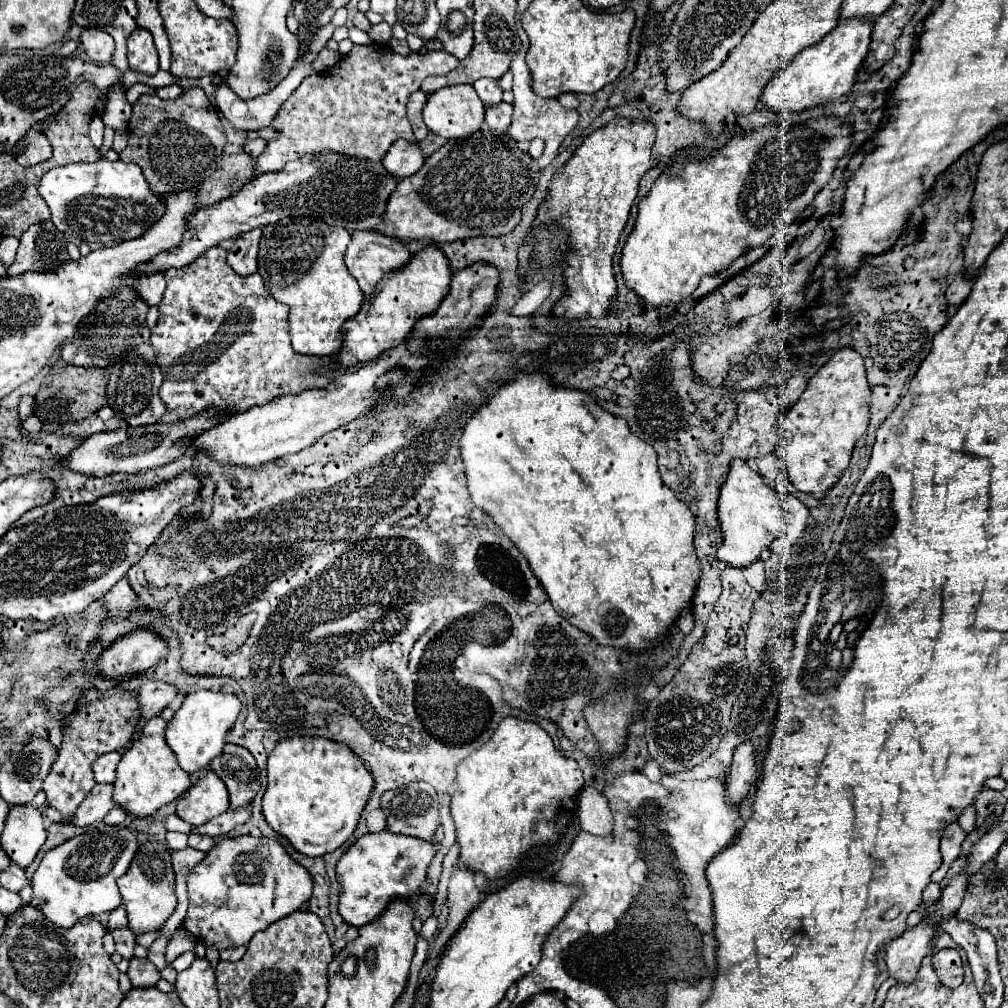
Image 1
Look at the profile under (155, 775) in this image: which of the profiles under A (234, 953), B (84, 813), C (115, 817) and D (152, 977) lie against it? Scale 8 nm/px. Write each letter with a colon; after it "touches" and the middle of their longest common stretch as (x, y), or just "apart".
A: apart
B: touches (112, 795)
C: touches (124, 809)
D: apart

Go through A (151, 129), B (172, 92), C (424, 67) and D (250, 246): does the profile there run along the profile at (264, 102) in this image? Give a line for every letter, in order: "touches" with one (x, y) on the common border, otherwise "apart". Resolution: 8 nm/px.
A: touches (218, 111)
B: apart
C: touches (289, 97)
D: apart

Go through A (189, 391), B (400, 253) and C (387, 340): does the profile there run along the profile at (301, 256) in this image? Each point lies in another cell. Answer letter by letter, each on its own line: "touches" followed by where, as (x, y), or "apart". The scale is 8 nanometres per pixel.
A: touches (288, 321)
B: touches (349, 270)
C: touches (345, 322)

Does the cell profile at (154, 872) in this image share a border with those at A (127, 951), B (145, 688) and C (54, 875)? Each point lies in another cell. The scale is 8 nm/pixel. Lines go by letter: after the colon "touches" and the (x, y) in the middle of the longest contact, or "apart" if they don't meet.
A: touches (130, 930)
B: apart
C: touches (125, 873)

